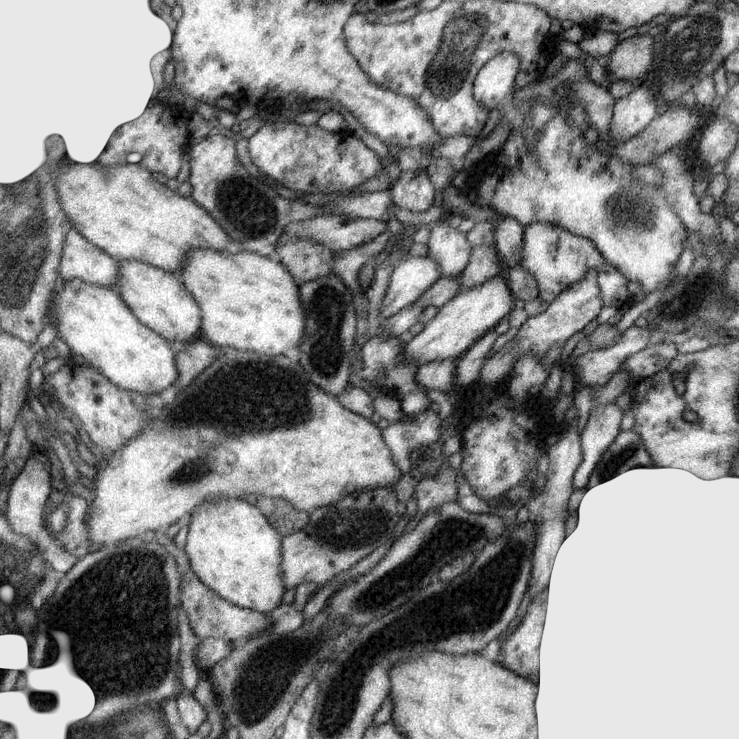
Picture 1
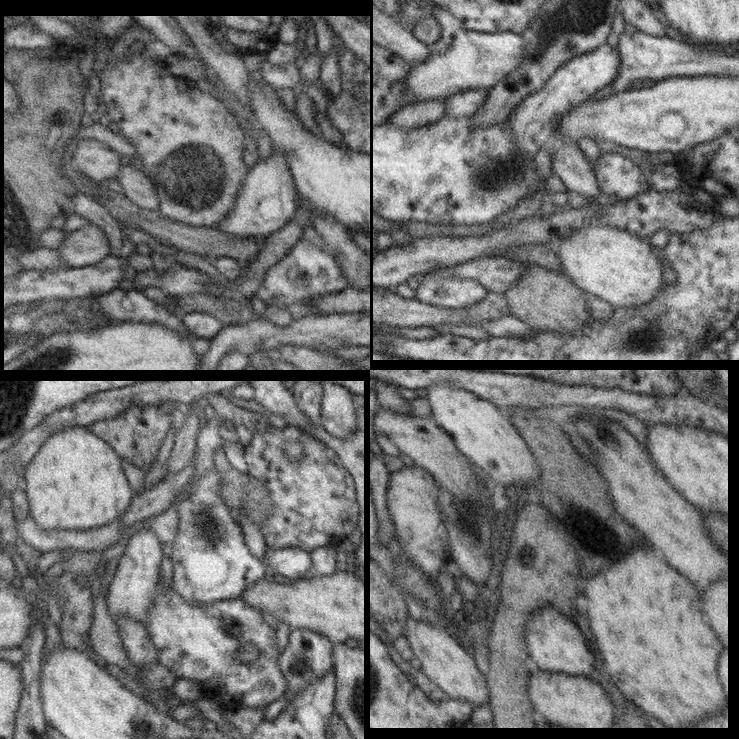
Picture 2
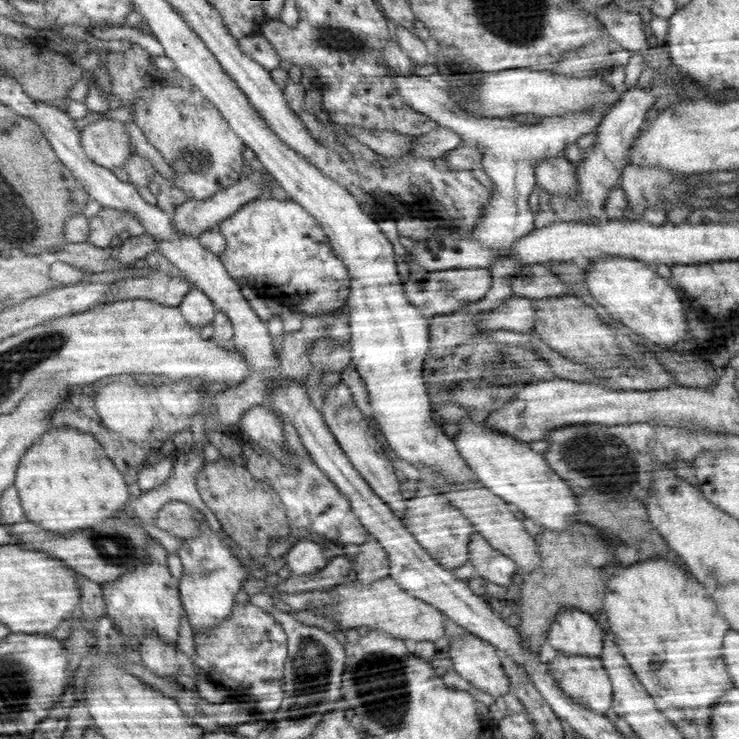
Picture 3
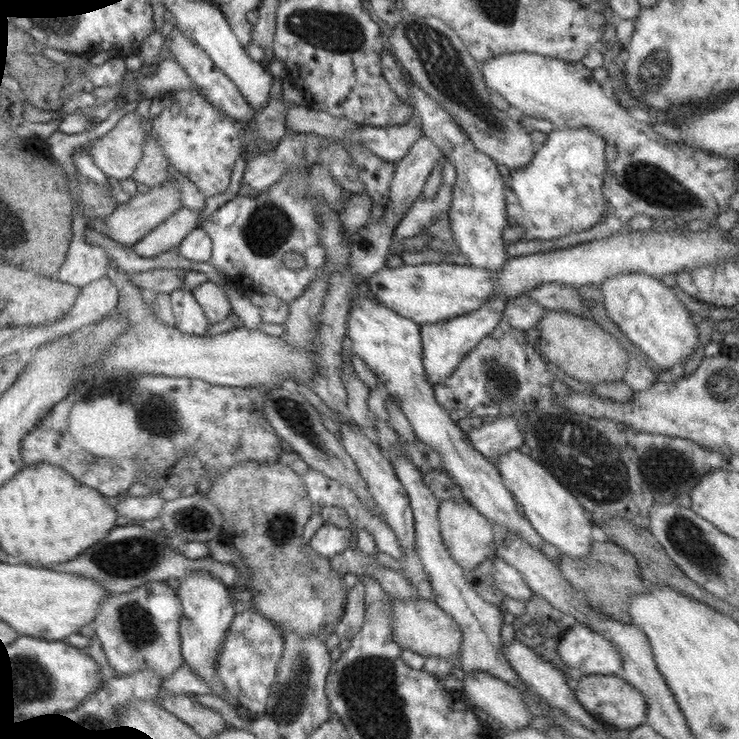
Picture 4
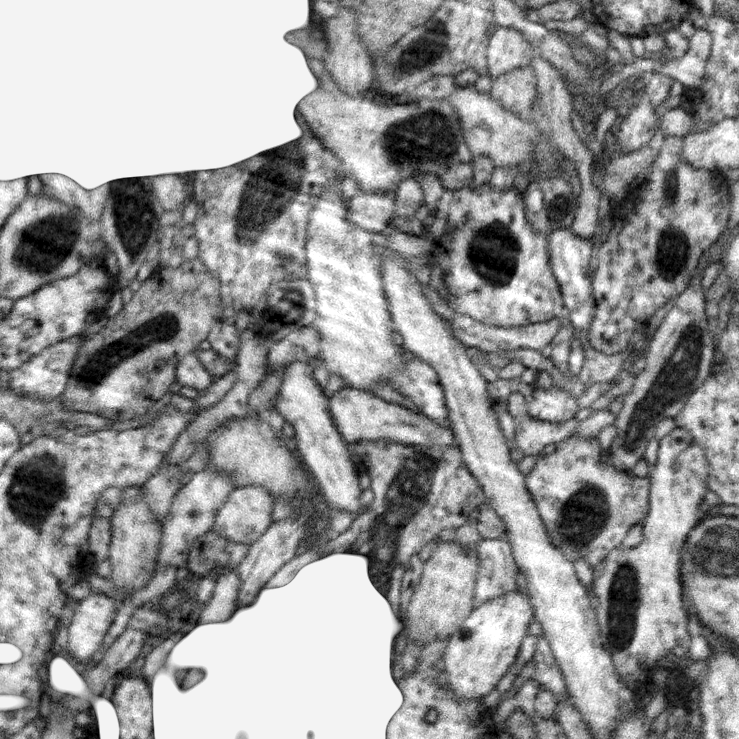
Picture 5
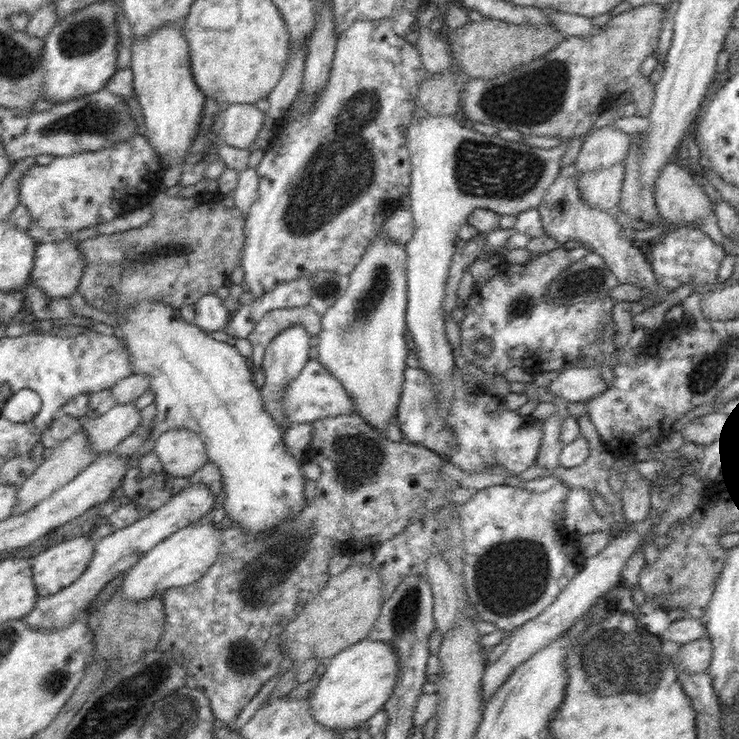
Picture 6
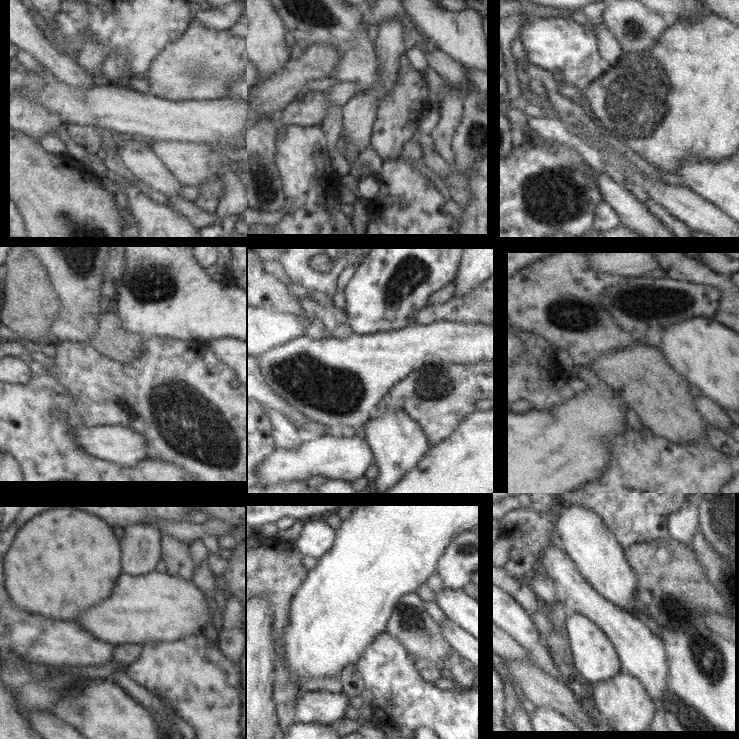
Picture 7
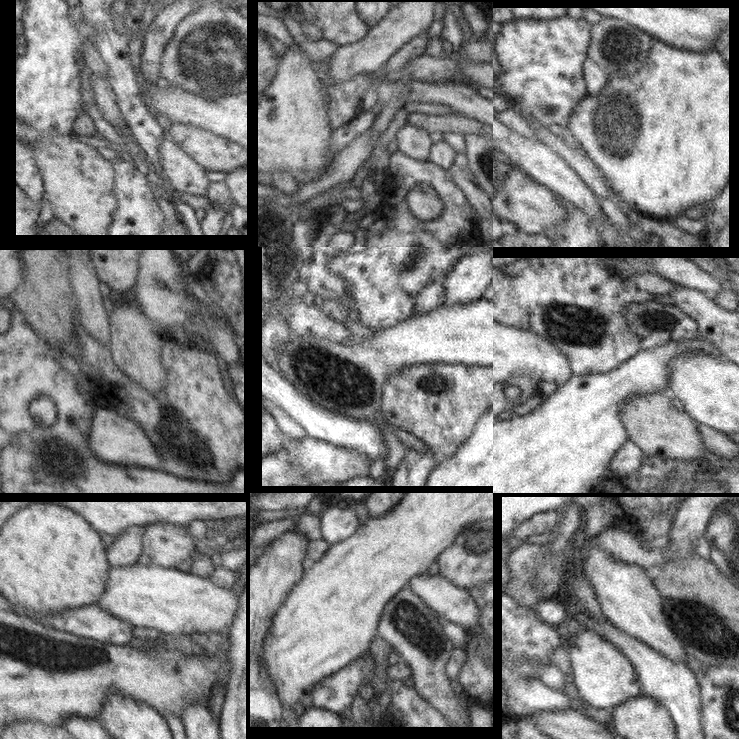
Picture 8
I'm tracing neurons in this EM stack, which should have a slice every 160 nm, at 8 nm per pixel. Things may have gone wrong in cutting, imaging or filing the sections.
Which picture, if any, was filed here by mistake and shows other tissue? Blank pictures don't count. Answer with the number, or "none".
1

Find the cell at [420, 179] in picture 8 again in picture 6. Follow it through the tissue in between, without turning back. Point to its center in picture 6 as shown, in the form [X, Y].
[480, 432]

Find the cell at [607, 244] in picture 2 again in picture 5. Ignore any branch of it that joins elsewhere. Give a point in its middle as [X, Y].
[483, 649]

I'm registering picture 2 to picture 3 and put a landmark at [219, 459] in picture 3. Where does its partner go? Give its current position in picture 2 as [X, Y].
[222, 463]

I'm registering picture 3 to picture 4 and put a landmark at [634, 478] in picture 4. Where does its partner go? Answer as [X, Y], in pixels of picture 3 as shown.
[651, 473]

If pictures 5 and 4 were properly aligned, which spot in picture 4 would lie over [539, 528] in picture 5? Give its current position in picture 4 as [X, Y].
[564, 254]

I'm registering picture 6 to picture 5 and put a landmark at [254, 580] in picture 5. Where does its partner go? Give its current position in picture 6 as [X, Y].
[175, 518]

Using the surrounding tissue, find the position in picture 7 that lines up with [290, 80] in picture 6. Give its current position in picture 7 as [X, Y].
[99, 466]

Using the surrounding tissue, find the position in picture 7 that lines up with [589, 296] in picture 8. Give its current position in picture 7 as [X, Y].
[598, 283]

